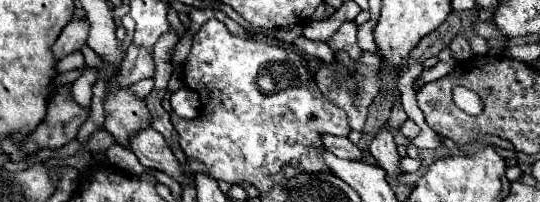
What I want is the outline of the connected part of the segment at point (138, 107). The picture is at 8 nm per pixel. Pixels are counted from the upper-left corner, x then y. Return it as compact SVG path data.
M116 90L112 96L104 100L104 112L106 122L104 130L108 130L118 144L128 148L128 138L138 130L150 126L150 114L146 110L144 100L138 100L128 90Z

